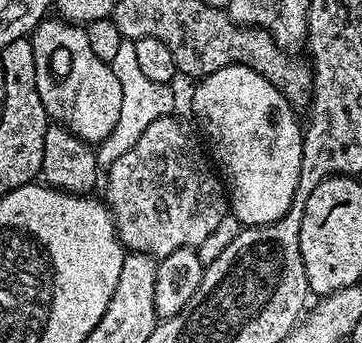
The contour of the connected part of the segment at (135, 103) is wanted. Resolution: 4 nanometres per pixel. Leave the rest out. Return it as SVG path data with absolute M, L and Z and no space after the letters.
M121 39L118 46L117 55L114 56L111 68L115 78L122 85L124 92L124 104L122 111L119 113L118 123L114 126L114 132L103 139L97 147L97 160L99 167L107 168L112 166L114 160L130 150L146 130L156 119L169 117L175 110L174 94L172 86L167 83L149 80L144 75L142 68L139 67L135 49L136 44L133 39Z

